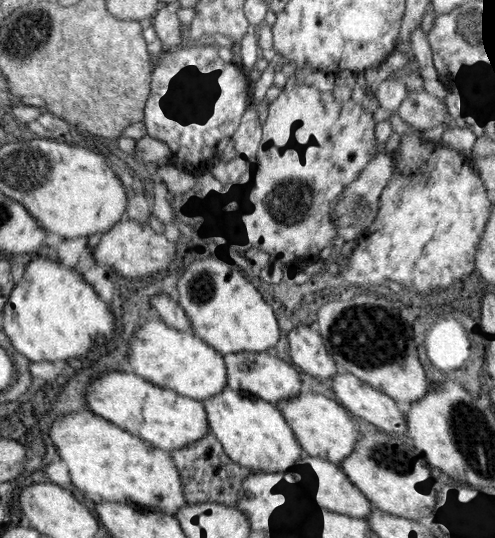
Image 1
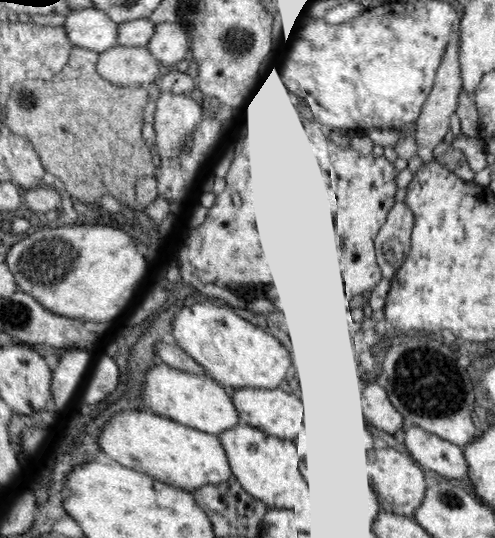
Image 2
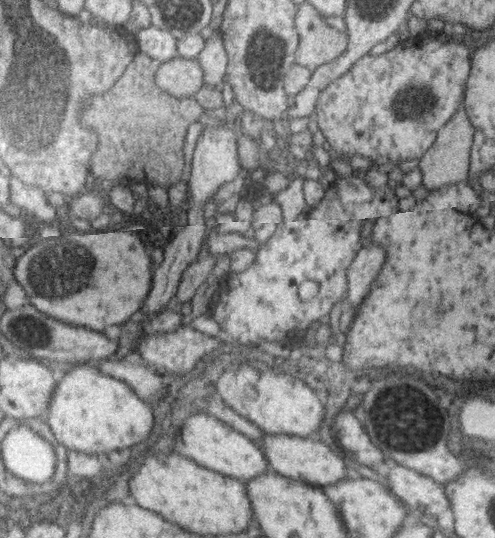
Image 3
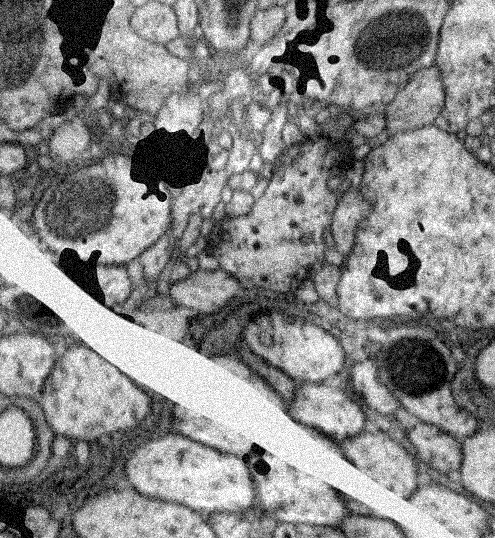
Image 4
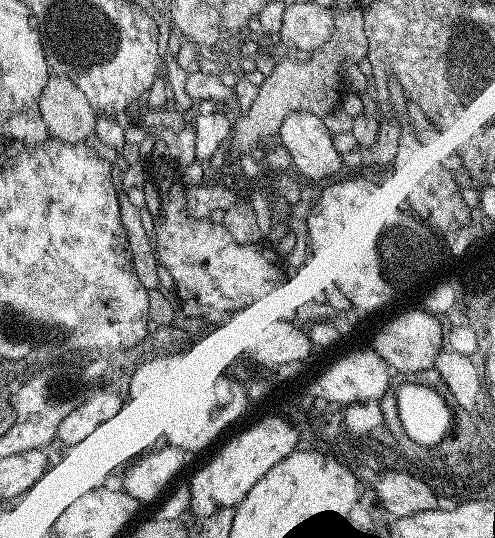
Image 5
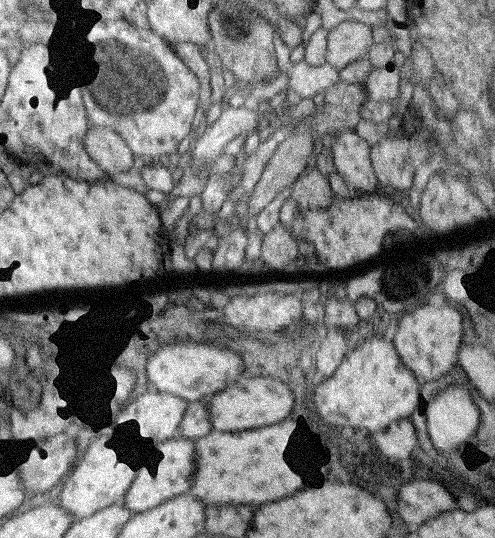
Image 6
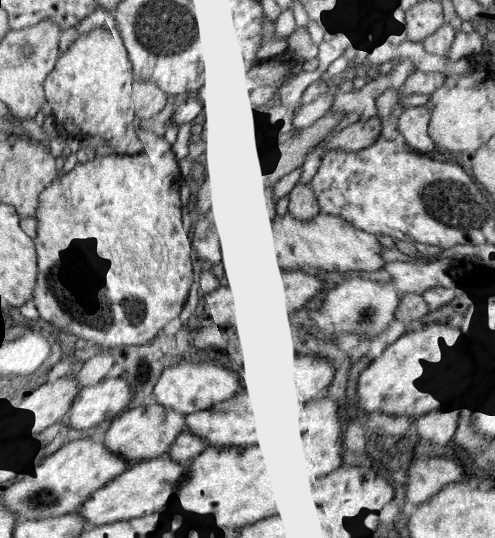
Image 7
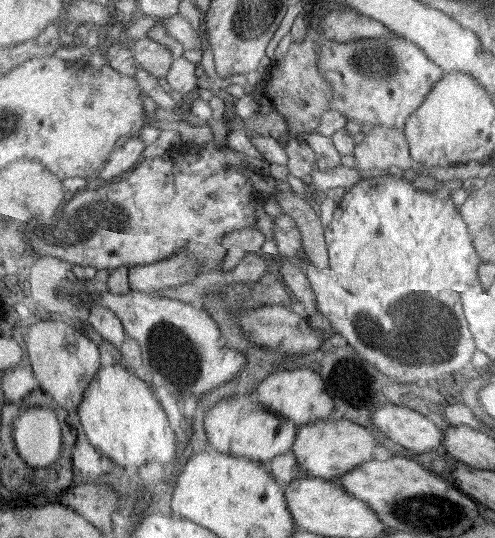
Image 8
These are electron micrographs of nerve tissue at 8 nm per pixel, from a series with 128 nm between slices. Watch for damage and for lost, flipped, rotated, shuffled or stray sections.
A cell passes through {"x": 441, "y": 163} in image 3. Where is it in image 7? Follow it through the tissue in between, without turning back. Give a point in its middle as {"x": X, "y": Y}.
{"x": 147, "y": 100}

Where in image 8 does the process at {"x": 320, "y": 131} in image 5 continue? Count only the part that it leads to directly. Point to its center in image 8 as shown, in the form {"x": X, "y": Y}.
{"x": 124, "y": 157}

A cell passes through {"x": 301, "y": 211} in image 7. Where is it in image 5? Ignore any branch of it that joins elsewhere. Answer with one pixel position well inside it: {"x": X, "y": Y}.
{"x": 240, "y": 221}

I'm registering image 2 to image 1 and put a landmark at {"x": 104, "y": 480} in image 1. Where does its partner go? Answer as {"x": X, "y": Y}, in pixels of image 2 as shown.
{"x": 114, "y": 521}

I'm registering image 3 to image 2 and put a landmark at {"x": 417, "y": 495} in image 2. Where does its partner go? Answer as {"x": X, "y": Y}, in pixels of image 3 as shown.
{"x": 381, "y": 521}

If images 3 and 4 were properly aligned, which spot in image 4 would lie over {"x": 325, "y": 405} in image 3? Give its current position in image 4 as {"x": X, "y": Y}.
{"x": 336, "y": 342}

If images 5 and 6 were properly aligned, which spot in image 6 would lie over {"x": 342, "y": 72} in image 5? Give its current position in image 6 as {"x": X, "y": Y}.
{"x": 378, "y": 82}

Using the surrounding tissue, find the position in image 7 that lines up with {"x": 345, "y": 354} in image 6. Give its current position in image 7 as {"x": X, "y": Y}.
{"x": 409, "y": 324}

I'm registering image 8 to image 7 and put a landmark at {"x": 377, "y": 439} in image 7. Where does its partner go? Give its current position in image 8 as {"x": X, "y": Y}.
{"x": 138, "y": 476}

